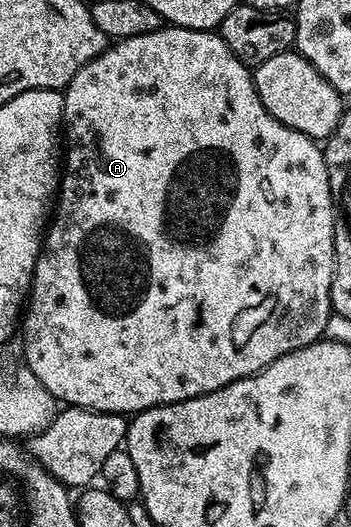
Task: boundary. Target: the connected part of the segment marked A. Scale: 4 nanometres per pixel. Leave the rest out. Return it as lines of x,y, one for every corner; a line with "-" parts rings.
168,24
157,31
149,31
145,35
133,35
124,41
108,44
101,55
97,55
68,83
63,93
63,128
65,134
65,168
57,190
57,204
53,209
53,220
46,230
35,264
35,274
31,280
31,291
25,301
25,316
21,321
21,337
23,333
23,357
26,368
37,375
37,379
51,394
56,402
76,409
92,409
98,413
121,413
134,415
143,413
158,405
172,405
185,399
193,399
197,395
205,395
209,391
217,391
229,383
242,377
254,377
269,363
281,359
281,355
292,353
320,340
326,334
327,320
333,315
331,307
331,280
335,270
335,204
331,198
329,187
329,171
325,167
323,149
312,138
301,135
301,131
293,131
285,127
261,103
261,95
257,95
255,78
252,70
233,51
229,51
229,43
210,29
183,29
179,25

